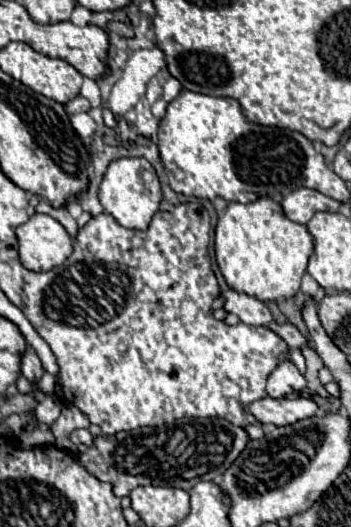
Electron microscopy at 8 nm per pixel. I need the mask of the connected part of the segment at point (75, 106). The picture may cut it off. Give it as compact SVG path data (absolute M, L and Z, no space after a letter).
M75 96L73 100L69 100L69 102L65 104L65 108L67 108L69 114L75 114L75 112L87 112L87 110L91 108L91 104L89 104L89 100L85 100L83 96Z

